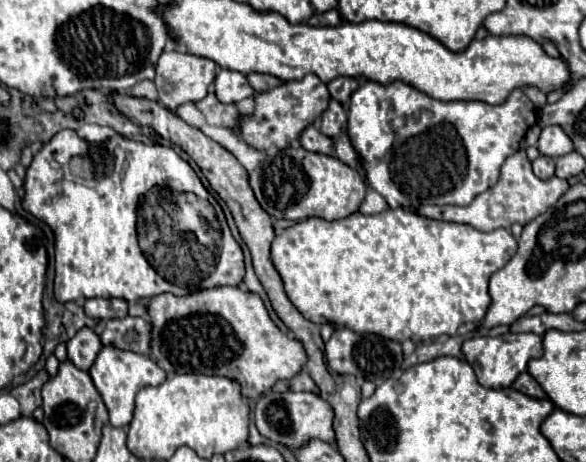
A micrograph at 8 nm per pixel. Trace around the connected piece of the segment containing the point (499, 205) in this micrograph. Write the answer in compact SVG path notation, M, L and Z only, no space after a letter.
M519 149L515 155L507 157L507 161L503 163L499 181L491 189L487 189L485 193L475 197L475 201L471 205L465 205L465 207L457 207L457 205L443 205L443 207L439 207L439 205L421 205L417 211L419 211L419 215L425 215L429 219L465 223L465 225L471 225L471 227L481 229L481 231L491 231L491 229L497 229L497 227L511 229L513 223L525 225L527 221L535 219L539 213L545 213L551 205L555 205L555 201L567 189L569 189L569 183L565 179L551 177L551 179L543 181L543 179L535 177L535 173L531 169L531 161L525 155L525 149Z

